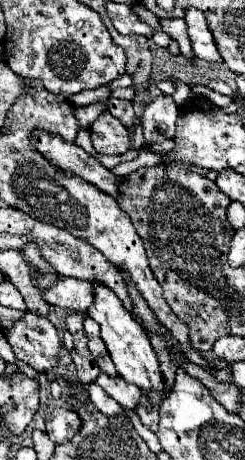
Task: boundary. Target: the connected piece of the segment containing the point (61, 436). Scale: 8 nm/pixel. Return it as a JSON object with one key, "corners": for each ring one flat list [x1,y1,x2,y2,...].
{"corners":[[53,408,45,412,45,432,55,444,69,442,77,428,81,428,81,420,77,420,77,414,67,408]]}

